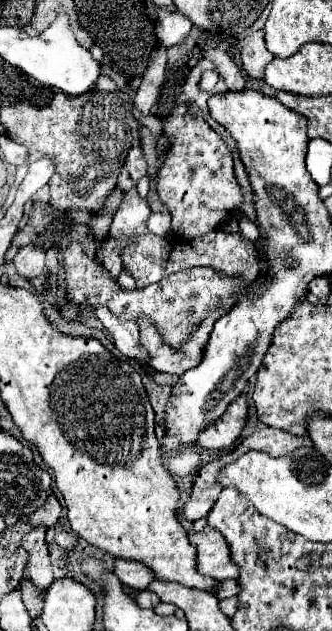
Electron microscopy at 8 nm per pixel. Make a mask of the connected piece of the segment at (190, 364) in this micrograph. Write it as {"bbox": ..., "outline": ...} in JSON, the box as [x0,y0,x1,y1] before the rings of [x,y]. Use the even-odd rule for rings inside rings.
{"bbox":[137,297,235,375],"outline":[[[229,297],[229,299],[225,299],[225,301],[223,301],[219,307],[211,309],[211,311],[207,313],[207,317],[201,321],[201,325],[197,327],[197,331],[193,331],[193,333],[189,335],[189,339],[187,339],[185,343],[181,343],[181,349],[179,349],[179,351],[175,351],[173,347],[169,347],[169,345],[163,341],[161,333],[157,331],[155,323],[151,323],[151,319],[139,317],[139,319],[137,319],[139,333],[141,333],[139,343],[141,343],[141,347],[143,347],[143,349],[149,353],[149,367],[153,367],[155,371],[161,371],[161,373],[175,373],[175,375],[183,375],[185,371],[189,371],[189,369],[197,367],[197,365],[201,363],[201,359],[203,359],[203,351],[205,351],[207,339],[209,339],[209,335],[211,335],[213,323],[215,323],[215,321],[217,321],[217,319],[219,319],[223,313],[227,313],[227,311],[233,307],[233,303],[235,303],[235,297]]]}

